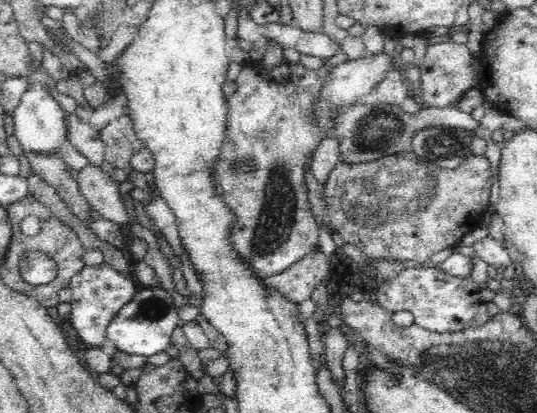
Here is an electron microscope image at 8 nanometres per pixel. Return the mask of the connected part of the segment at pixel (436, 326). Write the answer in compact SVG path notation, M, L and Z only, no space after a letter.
M413 266L403 268L391 281L384 281L375 291L379 304L392 313L407 310L414 316L414 323L431 332L457 332L475 328L490 319L487 302L481 300L477 286L467 277L446 274L438 267Z

